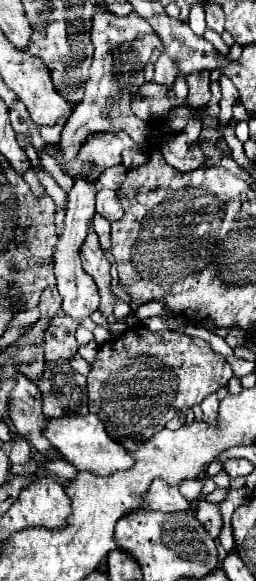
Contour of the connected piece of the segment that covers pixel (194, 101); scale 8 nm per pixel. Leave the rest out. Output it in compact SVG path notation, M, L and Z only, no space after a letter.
M194 71L186 77L186 83L190 87L190 93L188 93L188 101L190 101L190 107L194 111L206 107L208 103L208 97L210 97L210 71Z

